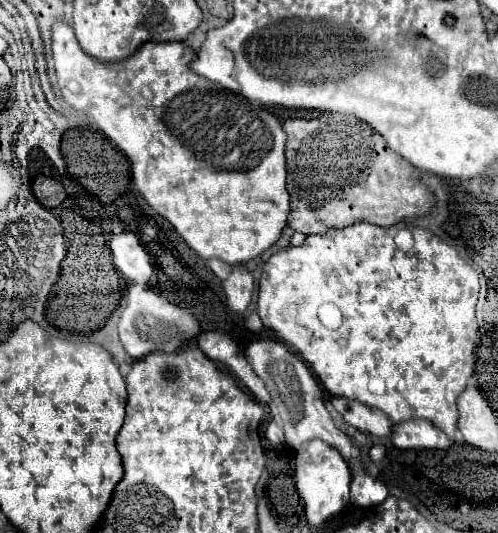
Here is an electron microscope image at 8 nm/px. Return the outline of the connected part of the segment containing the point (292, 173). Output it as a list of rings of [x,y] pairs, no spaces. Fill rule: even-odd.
[[[323,114],[315,120],[289,118],[283,122],[287,134],[287,190],[291,194],[289,226],[303,234],[323,234],[329,228],[345,228],[355,222],[371,222],[377,226],[391,226],[403,218],[423,216],[431,210],[435,198],[413,176],[413,168],[407,160],[395,154],[381,134],[377,134],[365,122],[345,114]]]

